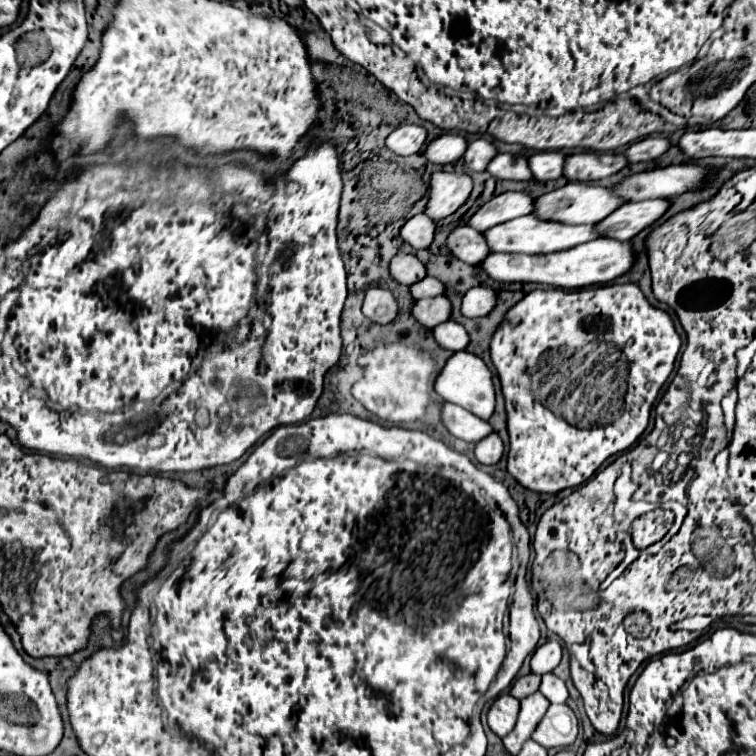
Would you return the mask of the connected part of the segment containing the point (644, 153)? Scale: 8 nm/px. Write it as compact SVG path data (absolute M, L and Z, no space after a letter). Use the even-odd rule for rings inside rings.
M646 137L646 139L640 139L636 143L632 143L630 147L626 147L622 151L622 155L628 159L628 163L638 163L638 161L650 161L650 159L656 159L660 157L666 149L668 149L668 141L666 139L652 139L652 137Z

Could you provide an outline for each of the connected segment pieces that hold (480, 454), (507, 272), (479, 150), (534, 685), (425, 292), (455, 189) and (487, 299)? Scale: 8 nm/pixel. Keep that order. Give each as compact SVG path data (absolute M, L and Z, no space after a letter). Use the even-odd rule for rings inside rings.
M490 433L490 435L486 435L482 441L478 441L474 445L474 457L482 465L494 465L494 463L498 463L498 459L502 457L502 453L504 453L504 445L502 445L498 433Z
M606 237L576 245L566 251L556 251L548 255L506 255L506 253L490 253L478 267L484 275L498 283L540 283L556 289L578 289L588 285L604 285L632 267L634 253L628 241L610 241Z
M474 139L468 143L466 151L464 151L464 165L470 171L484 171L484 165L488 165L488 161L496 155L496 149L490 141L486 139Z
M524 675L524 677L520 677L514 685L512 685L512 689L510 689L510 695L512 697L516 697L516 699L524 699L524 697L528 697L530 693L534 693L534 691L538 691L538 685L540 685L540 675Z
M424 277L418 283L410 285L410 295L412 299L424 299L424 297L436 297L444 293L444 285L440 285L440 281L434 281L434 277Z
M434 171L428 183L428 203L424 213L434 221L452 215L470 195L472 179L466 173Z
M474 287L462 297L460 311L464 317L482 317L496 305L496 291L490 287Z

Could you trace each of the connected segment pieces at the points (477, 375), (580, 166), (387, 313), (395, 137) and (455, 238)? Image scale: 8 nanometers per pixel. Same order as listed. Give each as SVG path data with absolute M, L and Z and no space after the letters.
M454 353L446 365L442 367L442 371L438 373L436 377L436 383L434 383L434 391L444 399L444 401L450 401L450 403L456 403L464 409L468 409L470 413L474 413L476 417L488 421L490 415L494 413L494 385L492 385L492 373L490 369L486 367L486 363L472 355L472 353Z
M578 153L568 155L564 161L564 173L568 181L598 181L610 177L626 167L626 159L620 153Z
M376 287L376 289L368 289L366 291L362 313L370 321L380 323L380 325L386 325L386 323L390 323L396 317L398 305L396 305L396 299L392 297L390 291Z
M400 125L386 137L386 147L396 155L412 155L426 143L426 131L418 125Z
M468 225L456 227L454 231L450 231L450 235L446 237L446 245L450 249L450 255L454 255L456 259L468 265L476 265L480 257L486 257L490 253L488 245L484 245L482 233L478 233Z

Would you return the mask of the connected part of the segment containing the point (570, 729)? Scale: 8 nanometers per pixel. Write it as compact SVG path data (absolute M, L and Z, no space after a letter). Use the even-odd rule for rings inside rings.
M550 705L544 719L538 723L532 739L546 749L564 749L574 743L578 735L578 721L568 705Z

